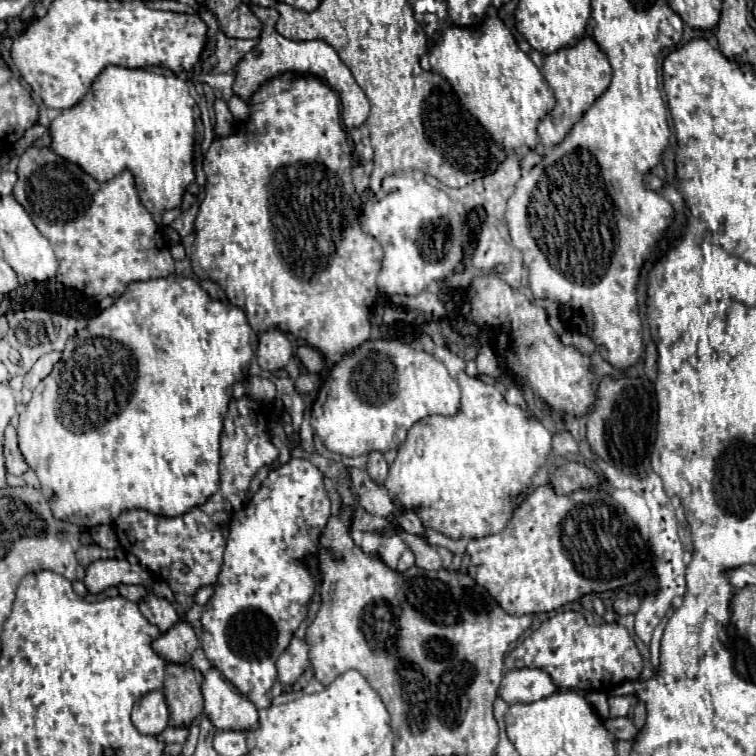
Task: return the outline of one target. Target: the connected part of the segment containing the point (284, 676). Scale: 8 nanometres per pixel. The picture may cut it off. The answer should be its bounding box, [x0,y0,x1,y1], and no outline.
[277,637,309,685]

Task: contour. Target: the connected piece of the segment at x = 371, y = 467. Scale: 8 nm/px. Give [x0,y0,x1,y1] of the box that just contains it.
[367,451,387,485]

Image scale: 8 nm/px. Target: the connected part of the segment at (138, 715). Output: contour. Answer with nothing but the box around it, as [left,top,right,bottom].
[131,691,169,735]

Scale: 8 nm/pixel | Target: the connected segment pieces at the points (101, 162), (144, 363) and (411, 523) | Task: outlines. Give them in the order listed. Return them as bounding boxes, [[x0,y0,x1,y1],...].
[[49,65,199,213],[17,273,257,529],[397,509,425,535]]

